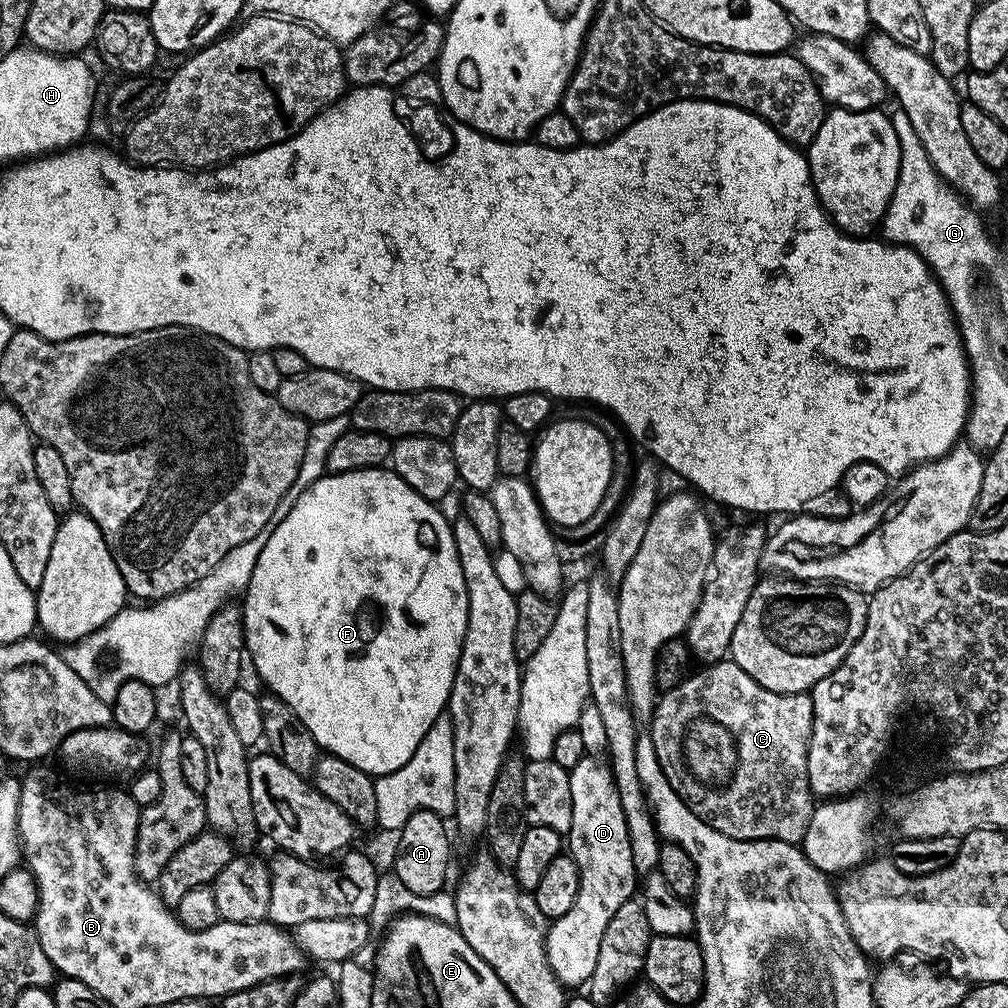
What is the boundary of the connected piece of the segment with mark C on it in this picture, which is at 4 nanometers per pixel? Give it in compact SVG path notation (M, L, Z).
M731 658L717 660L715 664L709 664L701 667L701 669L701 672L698 673L697 676L692 676L693 674L685 675L678 686L674 686L657 699L651 720L658 720L658 722L668 722L668 718L672 718L672 720L686 720L686 718L692 718L692 716L696 716L696 714L708 714L708 712L710 712L714 718L720 718L724 724L728 724L730 728L734 728L736 734L738 734L738 740L740 740L740 774L738 774L738 788L740 788L740 786L748 786L748 788L752 786L752 788L756 788L756 810L754 810L754 812L732 812L732 833L728 836L730 838L738 838L739 840L781 840L787 844L799 845L806 834L806 826L810 826L810 818L812 817L814 807L814 797L810 790L810 778L806 770L808 743L810 742L812 723L814 722L811 695L809 695L808 692L785 694L783 692L771 692L770 690L766 690L761 684L754 682L754 678L750 678L750 674L746 674L746 670L742 670L742 666L738 666Z

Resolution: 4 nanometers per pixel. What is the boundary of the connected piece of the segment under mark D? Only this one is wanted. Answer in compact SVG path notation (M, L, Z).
M586 754L568 774L572 829L566 833L566 848L578 866L580 889L578 898L574 898L574 906L570 906L562 918L551 921L544 936L550 970L568 990L576 990L572 988L579 984L580 987L587 985L597 965L598 950L607 923L623 903L633 899L638 888L638 873L630 850L630 834L616 789L616 779L612 776L611 767L601 760Z

